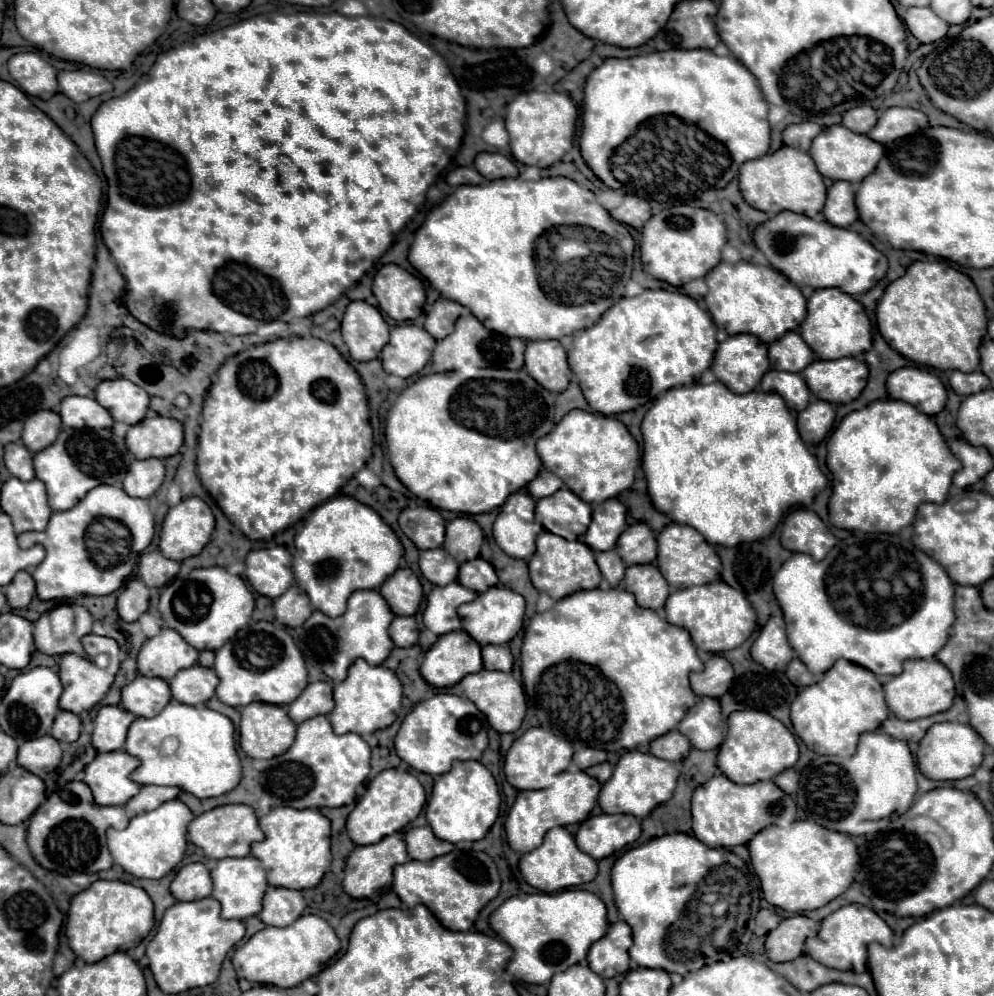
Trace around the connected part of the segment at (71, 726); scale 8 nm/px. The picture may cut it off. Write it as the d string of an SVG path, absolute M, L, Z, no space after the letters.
M61 711L55 721L53 721L53 729L51 729L51 735L57 739L57 741L77 741L79 737L79 731L81 731L81 719L75 715L75 713L69 713L69 711Z

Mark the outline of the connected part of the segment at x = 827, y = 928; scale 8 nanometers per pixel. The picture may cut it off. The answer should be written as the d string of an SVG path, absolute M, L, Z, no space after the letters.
M845 905L821 921L821 929L817 937L807 939L807 953L825 967L863 973L867 969L867 945L869 943L881 943L883 947L891 947L893 931L873 909L865 905Z

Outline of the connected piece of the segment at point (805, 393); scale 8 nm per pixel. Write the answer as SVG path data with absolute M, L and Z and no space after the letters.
M767 371L765 377L761 379L761 389L763 391L773 391L773 393L779 393L787 407L795 413L803 411L809 403L809 389L805 387L805 381L801 379L801 375L793 375L793 373L787 373L787 371Z

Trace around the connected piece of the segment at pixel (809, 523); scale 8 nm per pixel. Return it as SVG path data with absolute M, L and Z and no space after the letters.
M795 509L783 519L781 545L789 551L801 551L813 559L823 559L835 545L835 535L811 509Z

